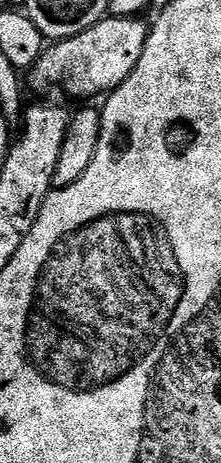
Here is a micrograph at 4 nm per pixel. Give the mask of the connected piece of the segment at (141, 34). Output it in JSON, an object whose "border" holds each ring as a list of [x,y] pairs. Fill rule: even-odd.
{"border":[[[104,17],[89,29],[68,39],[52,42],[39,55],[39,60],[29,69],[31,87],[35,91],[51,91],[60,87],[67,95],[87,101],[90,95],[102,96],[120,87],[129,73],[137,69],[145,49],[148,20],[143,17]],[[103,91],[103,92],[102,92]]]}

